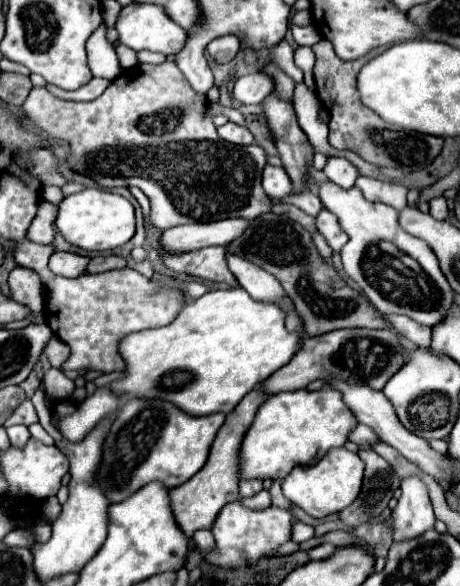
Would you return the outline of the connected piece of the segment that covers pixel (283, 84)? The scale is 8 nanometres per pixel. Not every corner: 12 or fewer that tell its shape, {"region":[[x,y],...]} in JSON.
{"region":[[272,62],[263,69],[276,82],[276,96],[292,104],[296,82]]}

